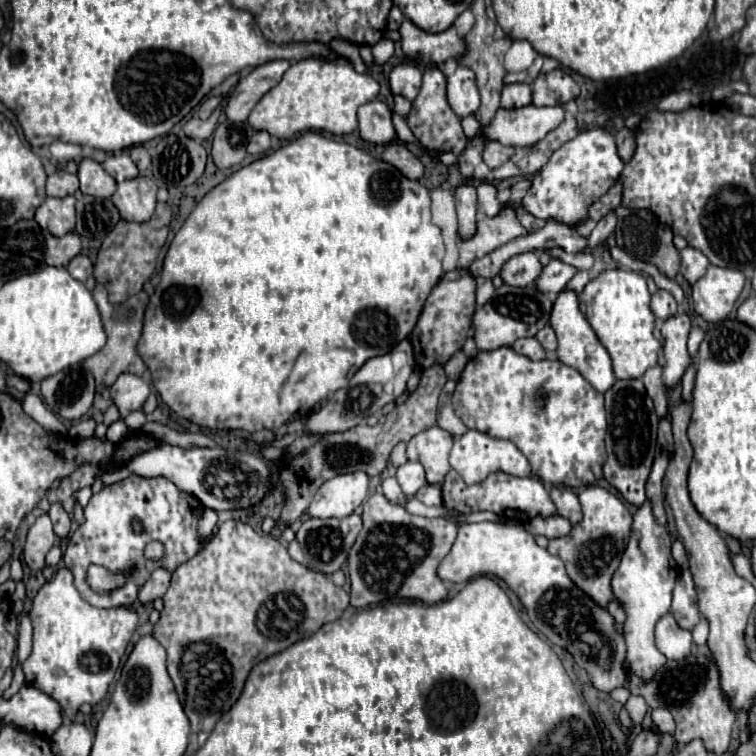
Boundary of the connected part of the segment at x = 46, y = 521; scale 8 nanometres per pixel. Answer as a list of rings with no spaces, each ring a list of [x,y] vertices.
[[[49,515],[37,517],[33,527],[27,533],[27,543],[23,549],[23,559],[29,565],[29,569],[43,569],[45,567],[45,555],[55,545],[55,533]]]

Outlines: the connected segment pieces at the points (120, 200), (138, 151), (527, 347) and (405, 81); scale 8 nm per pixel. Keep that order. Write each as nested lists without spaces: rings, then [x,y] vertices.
[[[135,177],[131,181],[123,181],[117,185],[113,193],[113,203],[125,221],[149,221],[155,209],[157,185],[149,177]]]
[[[143,145],[131,147],[129,153],[131,153],[131,159],[135,161],[135,165],[137,165],[141,171],[145,171],[145,169],[151,165],[151,155],[149,155],[149,151],[147,151]]]
[[[525,337],[525,339],[517,339],[515,343],[513,343],[513,349],[517,351],[517,353],[521,353],[521,355],[525,355],[525,357],[529,357],[529,359],[535,359],[535,361],[539,361],[539,359],[545,359],[545,349],[539,345],[539,341],[535,339],[535,337]]]
[[[401,63],[393,67],[389,75],[389,85],[393,95],[403,95],[409,101],[413,101],[421,89],[421,71],[415,65]]]

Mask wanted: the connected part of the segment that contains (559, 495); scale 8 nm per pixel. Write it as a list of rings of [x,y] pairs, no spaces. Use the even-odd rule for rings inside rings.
[[[553,487],[551,489],[551,499],[557,507],[557,515],[565,517],[567,521],[571,521],[573,525],[577,525],[581,521],[581,505],[579,499],[573,491],[569,491],[569,487]]]

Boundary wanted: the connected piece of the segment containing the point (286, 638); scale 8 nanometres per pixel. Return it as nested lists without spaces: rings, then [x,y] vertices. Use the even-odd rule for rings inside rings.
[[[225,521],[217,533],[213,535],[211,543],[207,543],[207,547],[197,553],[193,559],[189,559],[187,563],[179,565],[177,571],[173,573],[171,577],[171,585],[167,589],[167,593],[163,595],[163,611],[161,611],[161,617],[159,621],[153,625],[153,637],[167,649],[167,671],[169,671],[169,677],[171,681],[175,683],[175,691],[179,695],[179,703],[183,705],[183,711],[185,715],[189,717],[191,721],[191,729],[195,733],[199,731],[205,731],[205,733],[211,733],[215,723],[219,721],[219,717],[223,713],[227,713],[231,709],[231,705],[239,699],[241,691],[243,691],[243,685],[245,685],[245,679],[251,671],[251,667],[255,665],[257,657],[271,657],[283,649],[287,649],[289,645],[313,635],[323,623],[329,623],[329,621],[335,621],[341,617],[341,613],[349,607],[349,593],[343,589],[343,587],[337,587],[331,583],[331,579],[323,573],[315,573],[311,569],[307,569],[305,565],[299,565],[297,561],[293,561],[287,553],[287,547],[283,547],[277,539],[269,537],[269,535],[263,535],[263,533],[257,533],[249,523],[241,523],[241,521]]]

